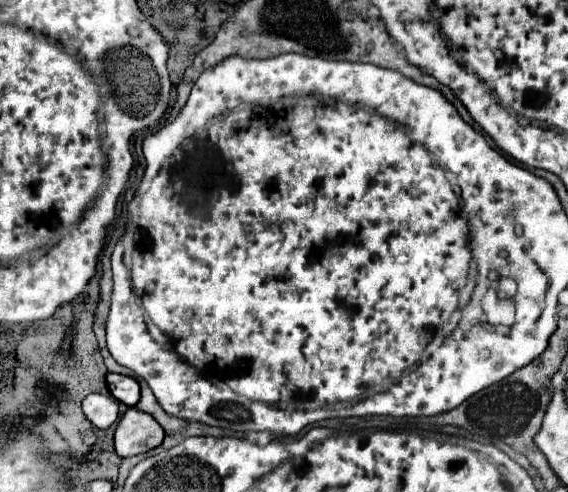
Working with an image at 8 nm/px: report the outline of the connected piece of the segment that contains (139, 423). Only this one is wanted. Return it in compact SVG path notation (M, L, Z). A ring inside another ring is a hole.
M129 408L115 430L115 450L121 458L135 456L157 448L165 438L159 422L137 408Z

